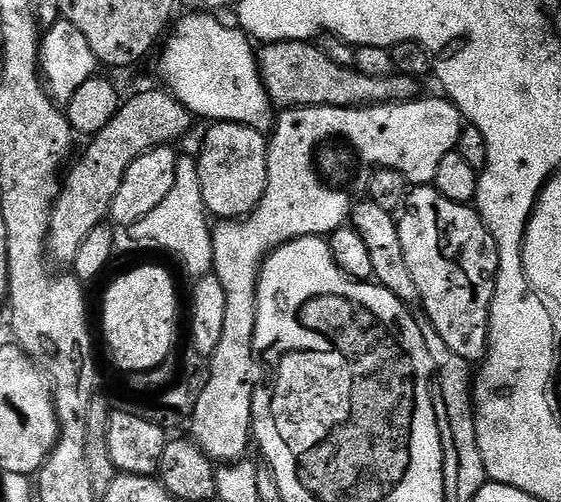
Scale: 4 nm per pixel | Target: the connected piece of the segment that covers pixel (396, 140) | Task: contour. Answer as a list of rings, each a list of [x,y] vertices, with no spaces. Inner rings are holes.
[[[419,97],[409,103],[376,103],[372,107],[292,107],[277,116],[269,136],[271,139],[268,139],[266,191],[262,200],[245,218],[215,222],[210,237],[210,249],[214,256],[212,273],[220,285],[224,285],[224,333],[209,360],[210,376],[204,385],[204,393],[200,393],[200,401],[196,401],[189,416],[189,434],[211,459],[219,464],[231,464],[241,460],[247,454],[246,446],[252,443],[254,374],[260,363],[254,350],[258,275],[262,272],[266,256],[296,238],[309,235],[329,237],[336,229],[347,226],[355,202],[361,196],[358,194],[364,191],[363,184],[362,187],[358,184],[358,159],[367,163],[370,169],[391,167],[404,173],[407,184],[433,184],[440,161],[457,148],[463,126],[464,120],[458,108],[445,97]]]

